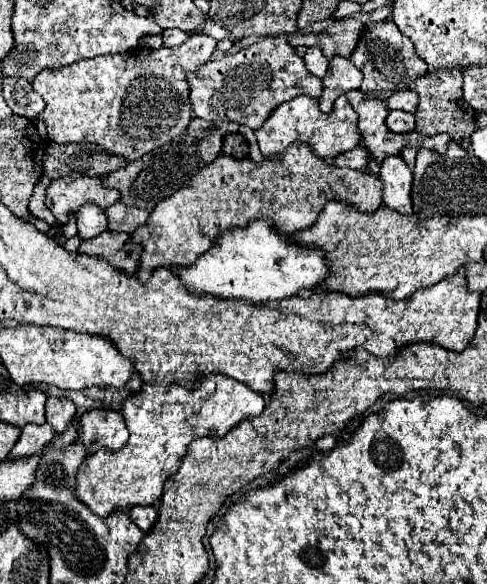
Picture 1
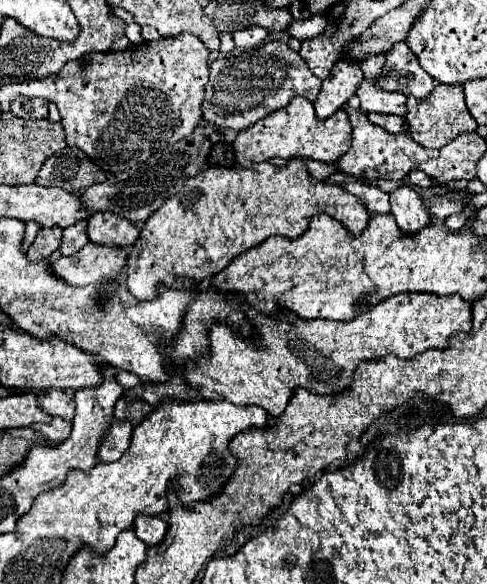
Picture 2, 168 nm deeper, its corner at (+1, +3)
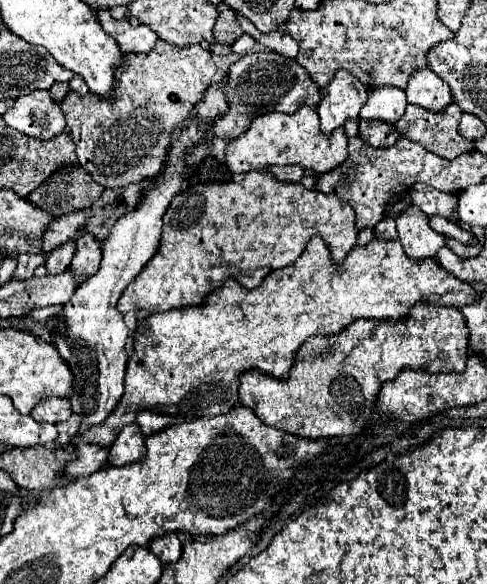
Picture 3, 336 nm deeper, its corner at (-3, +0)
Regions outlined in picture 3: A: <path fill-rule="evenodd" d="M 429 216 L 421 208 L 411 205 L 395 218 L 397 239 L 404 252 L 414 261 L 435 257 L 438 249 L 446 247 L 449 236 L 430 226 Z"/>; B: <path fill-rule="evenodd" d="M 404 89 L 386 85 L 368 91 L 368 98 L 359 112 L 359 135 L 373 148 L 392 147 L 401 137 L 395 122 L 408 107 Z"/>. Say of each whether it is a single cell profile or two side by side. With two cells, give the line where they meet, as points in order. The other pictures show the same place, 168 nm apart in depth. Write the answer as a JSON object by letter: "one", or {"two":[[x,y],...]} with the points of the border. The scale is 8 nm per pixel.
{"A":"one","B":{"two":[[361,119],[377,118],[394,123]]}}

